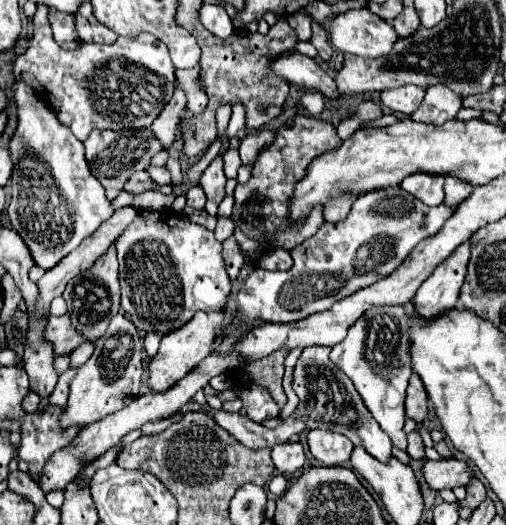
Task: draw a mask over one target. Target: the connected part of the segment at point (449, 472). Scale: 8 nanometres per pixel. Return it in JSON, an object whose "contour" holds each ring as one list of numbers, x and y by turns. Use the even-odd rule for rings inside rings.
{"contour":[[447,458,447,460,427,460,423,466,423,474,427,484,433,490,443,490,443,488,457,488,463,486,467,488,469,482,475,478,473,468,457,458]]}

